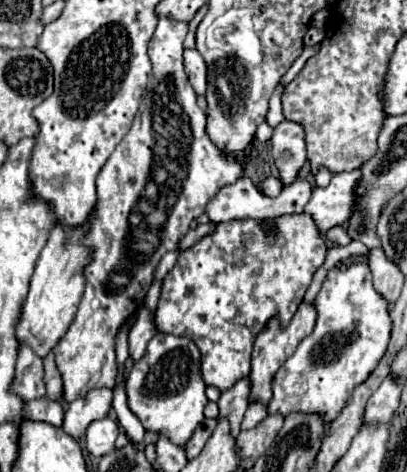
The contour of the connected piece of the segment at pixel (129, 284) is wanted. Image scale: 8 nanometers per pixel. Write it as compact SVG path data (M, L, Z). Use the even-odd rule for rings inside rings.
M159 19L159 25L153 33L153 39L149 43L149 59L153 63L153 69L149 73L149 81L147 81L147 91L141 99L141 107L135 115L135 121L133 121L133 127L129 129L129 133L125 135L125 139L119 143L119 147L115 149L115 153L111 155L111 159L105 163L105 167L101 169L99 177L97 177L97 205L91 213L91 217L85 221L85 235L83 235L83 245L87 247L89 251L89 263L85 265L85 291L83 291L83 297L81 297L81 303L79 303L79 309L77 309L77 315L69 327L69 331L63 335L63 339L55 345L53 353L55 353L55 363L57 363L57 369L61 373L61 379L63 379L63 399L67 403L75 401L75 399L81 399L83 395L87 395L91 389L99 389L99 387L109 387L113 389L115 385L115 375L117 375L117 365L115 365L115 335L117 335L117 329L143 305L143 299L147 295L147 289L153 281L153 271L155 271L155 265L159 263L159 259L167 253L167 251L173 251L181 239L181 235L185 235L189 231L189 223L203 215L203 207L207 205L207 195L211 195L211 191L217 191L219 187L227 185L227 183L233 183L235 179L239 179L239 175L243 175L243 165L233 161L233 159L225 159L223 153L207 139L207 133L205 133L205 113L199 109L197 105L197 95L187 79L187 73L183 71L183 39L187 35L187 23L181 23L181 21L173 21L173 19Z

